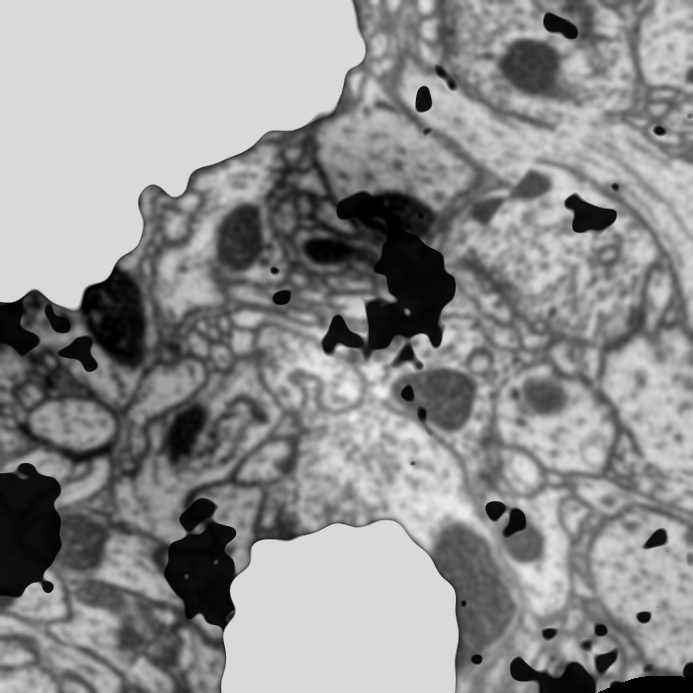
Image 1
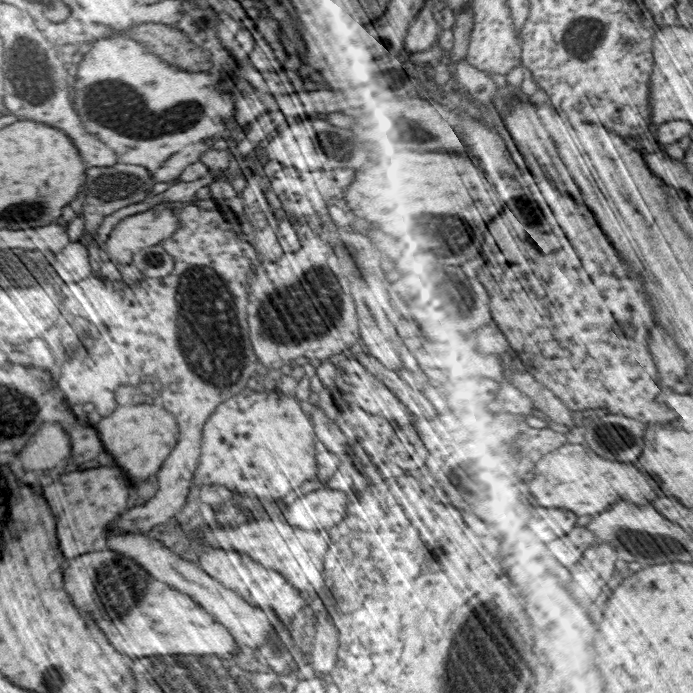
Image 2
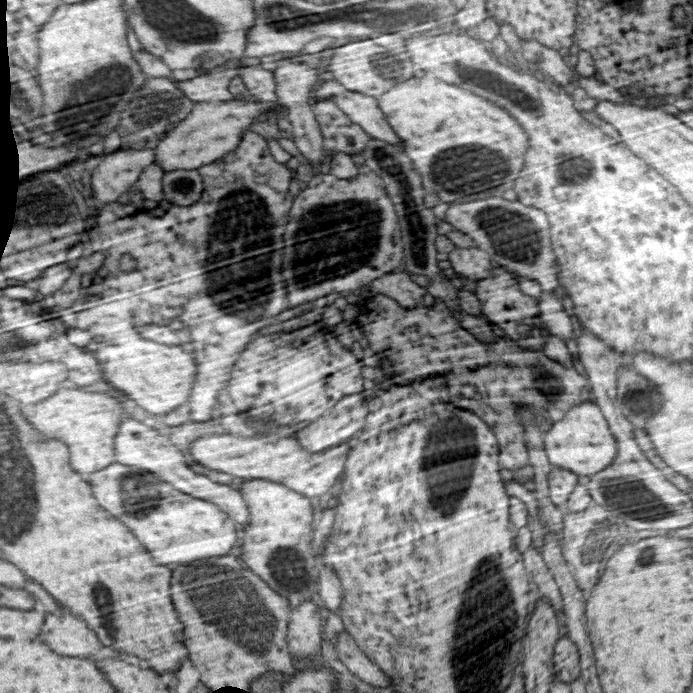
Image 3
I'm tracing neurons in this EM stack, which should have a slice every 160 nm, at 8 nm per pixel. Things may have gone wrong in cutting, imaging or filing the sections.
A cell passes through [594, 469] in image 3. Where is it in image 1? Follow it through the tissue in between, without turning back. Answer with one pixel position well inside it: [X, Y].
[561, 430]

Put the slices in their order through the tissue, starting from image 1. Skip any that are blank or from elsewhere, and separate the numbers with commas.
1, 2, 3

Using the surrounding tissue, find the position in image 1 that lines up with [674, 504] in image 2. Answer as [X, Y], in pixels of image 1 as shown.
[614, 459]

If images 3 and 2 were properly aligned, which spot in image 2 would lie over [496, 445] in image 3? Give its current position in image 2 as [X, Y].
[479, 530]

